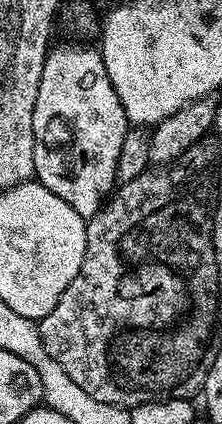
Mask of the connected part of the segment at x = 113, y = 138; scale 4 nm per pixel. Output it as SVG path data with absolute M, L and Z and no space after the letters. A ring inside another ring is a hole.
M58 45L47 51L37 107L33 107L35 177L69 203L77 215L90 219L116 188L117 163L129 122L113 83L109 83L102 52L87 45Z

